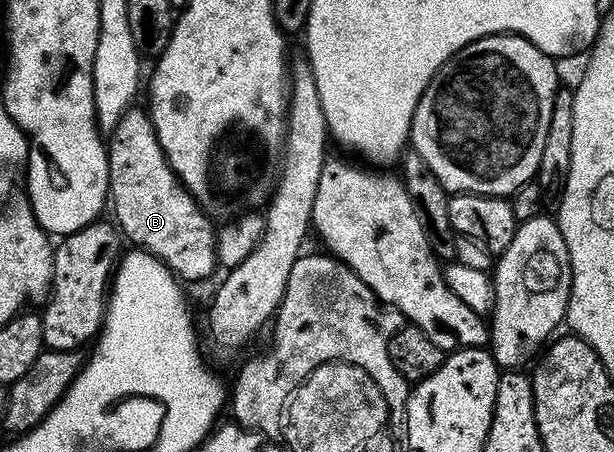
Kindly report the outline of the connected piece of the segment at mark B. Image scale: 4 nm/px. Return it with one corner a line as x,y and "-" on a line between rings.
138,108
125,111
115,129
110,131
106,148
109,206
115,209
114,221
122,237
126,241
128,238
132,247
149,251
184,283
209,277
217,270
216,227
173,172
157,140
150,113

